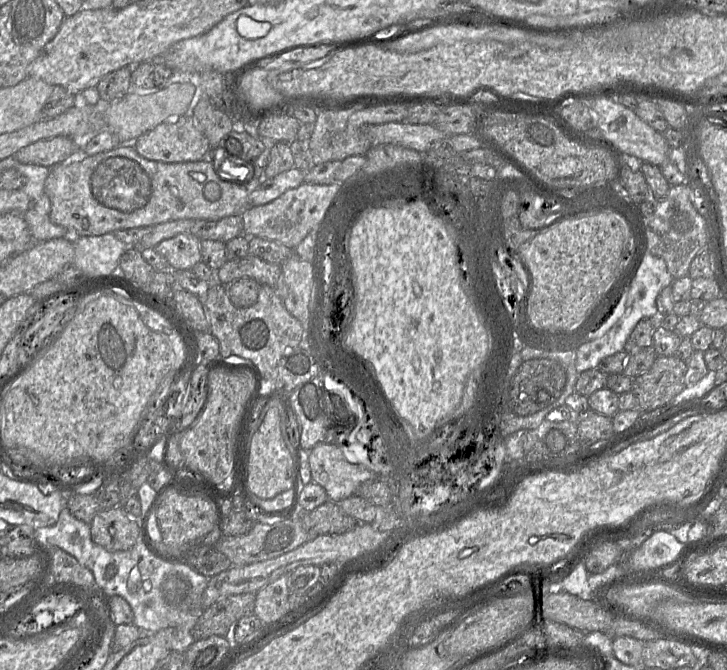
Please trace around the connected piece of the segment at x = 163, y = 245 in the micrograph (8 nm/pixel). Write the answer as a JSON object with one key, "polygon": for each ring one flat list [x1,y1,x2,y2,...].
{"polygon":[[180,233,158,243,154,250,164,256,172,270,191,270,201,261,200,239,189,233]]}

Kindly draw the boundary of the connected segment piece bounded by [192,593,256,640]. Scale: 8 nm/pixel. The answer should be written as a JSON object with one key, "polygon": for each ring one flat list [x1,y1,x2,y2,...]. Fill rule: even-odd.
{"polygon":[[256,593,230,595,204,609,192,629,194,640,225,636,240,618,253,615]]}

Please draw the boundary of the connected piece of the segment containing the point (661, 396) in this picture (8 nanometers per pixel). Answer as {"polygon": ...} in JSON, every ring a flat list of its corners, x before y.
{"polygon":[[675,356,656,357,651,368,632,379,632,392,641,411,653,411,667,405,686,387,685,362]]}

